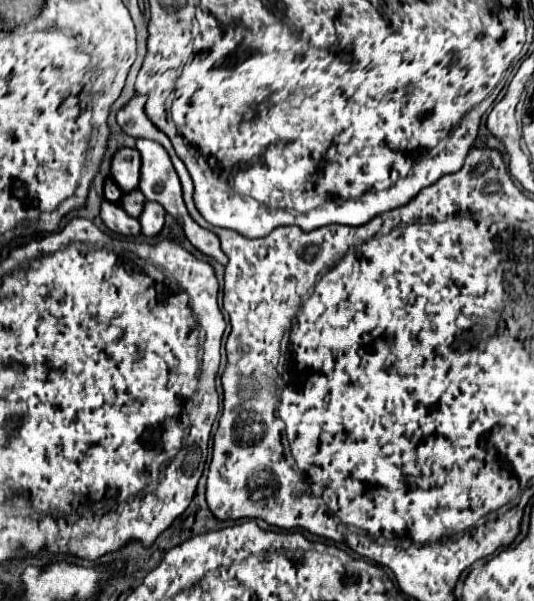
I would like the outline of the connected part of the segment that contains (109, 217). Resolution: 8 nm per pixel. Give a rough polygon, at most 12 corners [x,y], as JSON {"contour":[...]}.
{"contour":[[102,202],[100,218],[122,236],[140,236],[140,222],[118,204]]}

